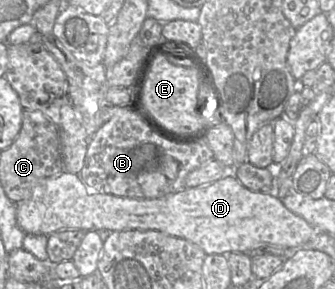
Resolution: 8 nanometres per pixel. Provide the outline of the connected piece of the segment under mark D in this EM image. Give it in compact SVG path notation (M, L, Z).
M66 171L38 184L29 198L16 204L16 220L25 234L46 235L68 230L129 231L155 230L189 240L207 255L246 253L262 244L283 248L304 245L318 229L288 210L269 192L255 192L244 187L233 173L206 185L185 187L155 199L136 199L87 189L78 174Z

